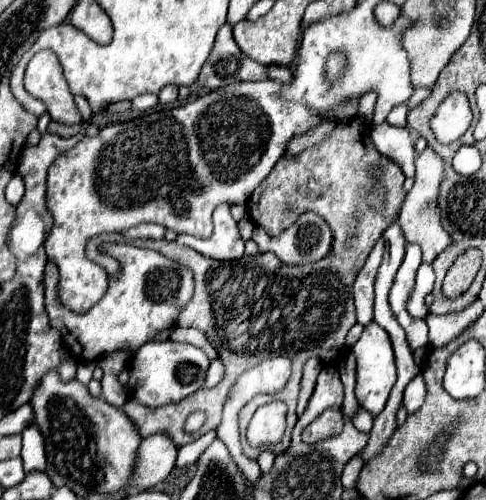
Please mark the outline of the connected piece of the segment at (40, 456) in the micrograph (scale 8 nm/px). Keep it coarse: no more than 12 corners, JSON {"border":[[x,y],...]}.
{"border":[[37,425],[23,431],[25,473],[45,471],[43,437]]}

